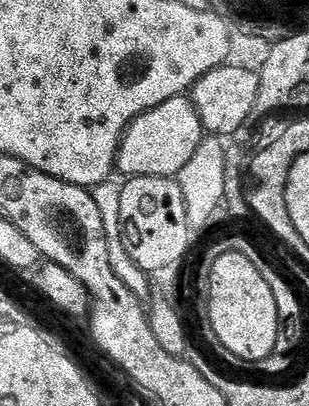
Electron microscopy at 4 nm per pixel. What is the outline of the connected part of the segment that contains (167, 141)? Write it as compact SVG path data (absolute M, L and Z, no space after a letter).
M188 96L167 99L167 103L159 103L159 107L147 110L125 128L121 145L117 149L116 172L125 173L126 178L176 178L177 173L183 171L183 166L191 160L191 155L199 151L199 143L206 136L199 119L199 111Z

